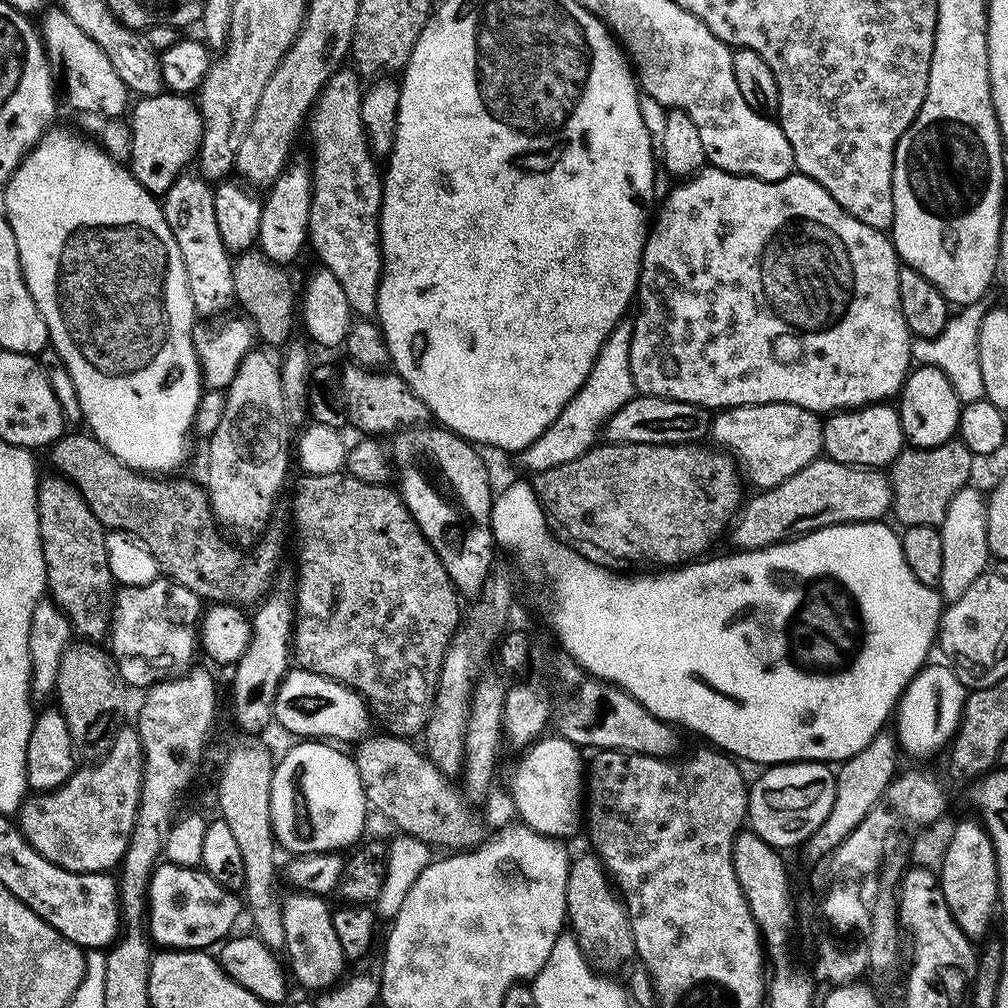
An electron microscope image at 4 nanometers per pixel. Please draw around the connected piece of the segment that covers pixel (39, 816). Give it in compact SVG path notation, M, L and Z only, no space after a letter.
M135 727L124 728L114 736L111 737L112 745L101 758L100 764L93 768L77 767L72 777L60 788L29 795L20 806L18 827L32 849L42 854L42 858L71 872L111 873L123 861L124 851L128 849L128 839L132 837L132 828L136 824L136 808L140 805L140 787L144 781L144 747Z

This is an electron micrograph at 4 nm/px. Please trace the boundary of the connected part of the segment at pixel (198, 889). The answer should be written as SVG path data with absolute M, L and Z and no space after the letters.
M160 862L148 883L146 932L151 943L164 950L208 950L233 931L240 908L242 912L241 897L221 886L209 872Z

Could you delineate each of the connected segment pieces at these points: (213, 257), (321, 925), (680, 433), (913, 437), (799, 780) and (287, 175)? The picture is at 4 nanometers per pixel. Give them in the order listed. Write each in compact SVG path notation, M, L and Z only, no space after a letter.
M203 178L174 181L170 190L162 197L162 207L166 226L182 250L182 262L186 266L186 286L190 286L190 298L194 302L197 317L220 316L228 307L233 307L234 274L232 273L233 257L228 247L218 234L218 218L214 214L214 188Z
M296 890L293 896L283 897L282 926L284 927L283 951L288 952L286 964L290 976L304 988L327 990L345 975L346 957L342 942L338 942L338 930L334 930L333 909L328 908L328 900L322 896L313 896L310 892Z
M633 396L630 402L618 414L614 414L608 419L608 423L602 429L602 436L605 441L614 444L691 444L700 442L709 435L710 432L710 412L709 409L691 404L690 402L678 402L677 400L667 400L657 396Z
M913 367L898 397L898 411L905 441L913 448L933 448L939 444L945 444L957 435L961 407L962 403L951 388L951 383L942 369Z
M797 762L795 764L778 764L769 767L756 781L751 781L746 801L746 820L751 831L756 832L767 844L777 850L785 850L791 844L803 845L809 836L826 822L826 814L830 814L830 806L834 806L836 797L836 772L824 762Z
M289 163L279 177L267 189L260 206L260 251L270 258L270 262L292 266L300 256L300 251L309 243L308 223L312 205L312 181L307 167Z

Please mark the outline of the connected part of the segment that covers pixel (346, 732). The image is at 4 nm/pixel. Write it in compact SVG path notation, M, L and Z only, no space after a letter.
M299 666L289 667L278 686L278 694L272 699L275 723L281 724L296 738L311 738L316 742L359 742L369 735L368 727L374 724L367 704L352 688Z

